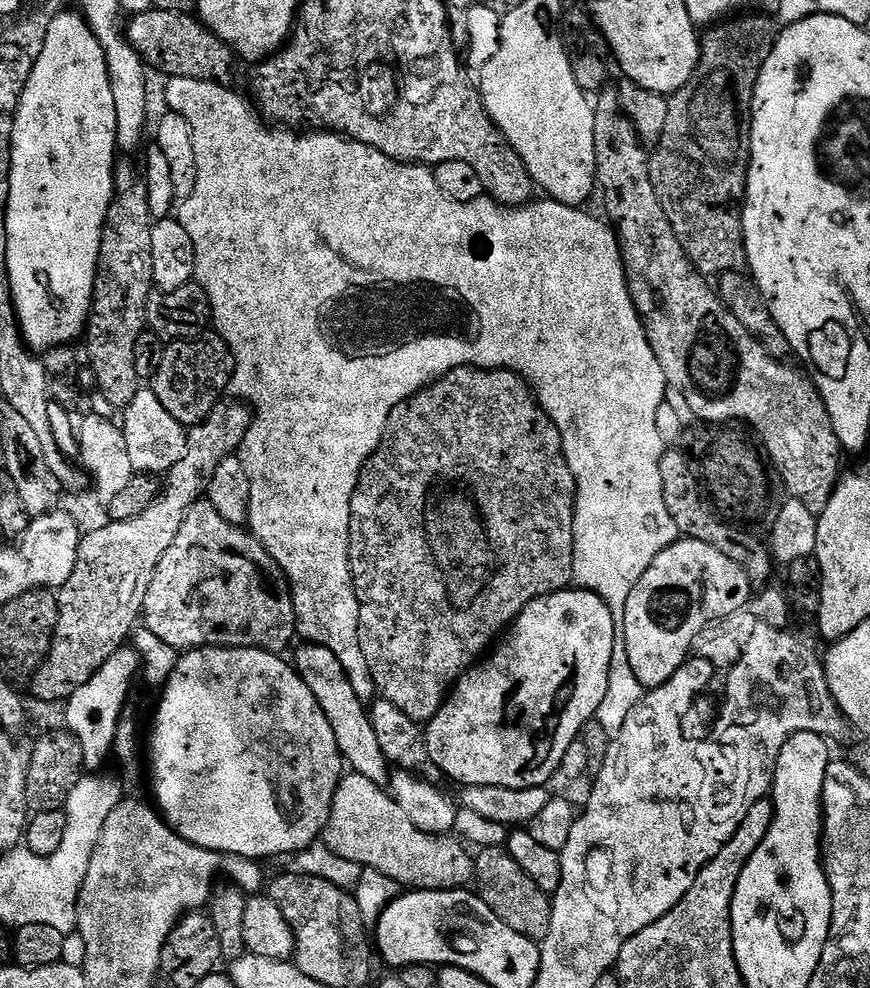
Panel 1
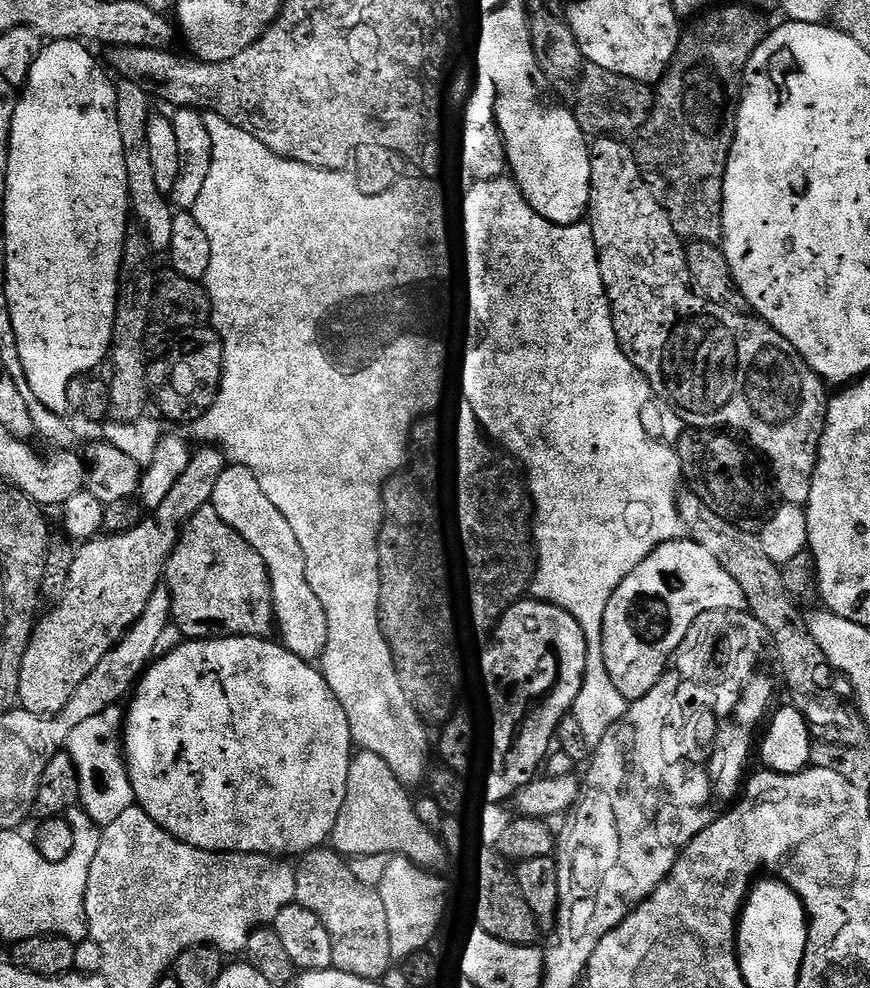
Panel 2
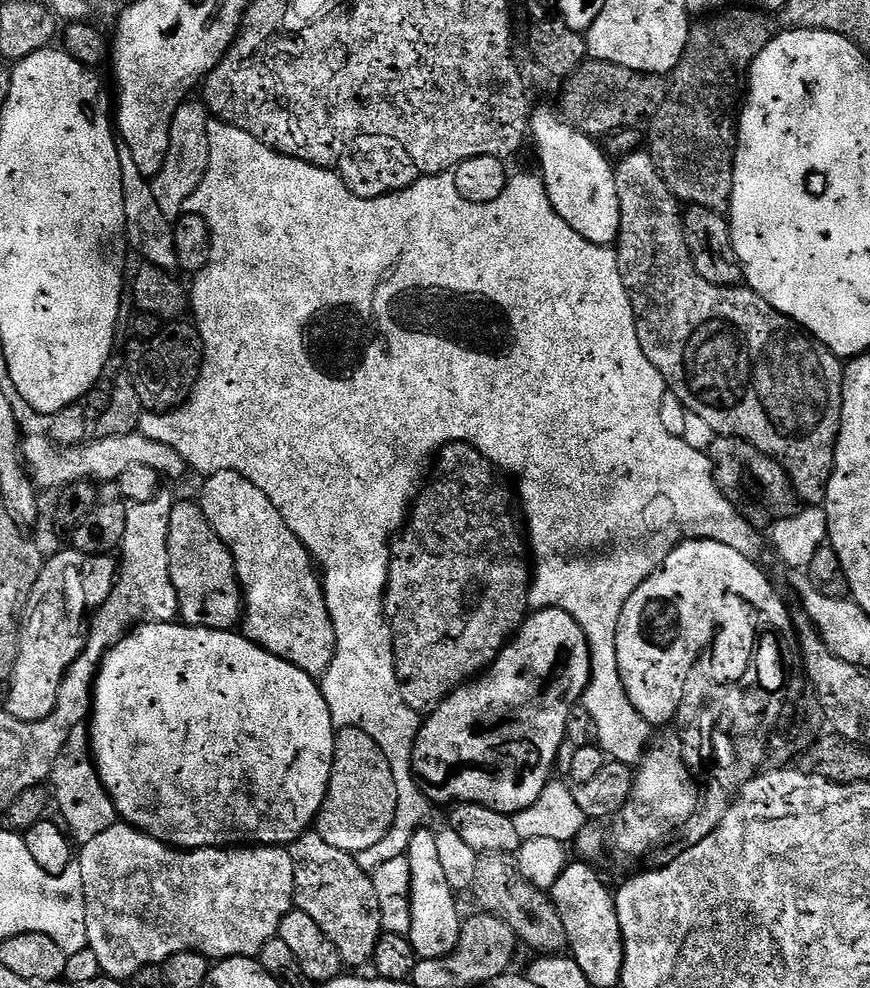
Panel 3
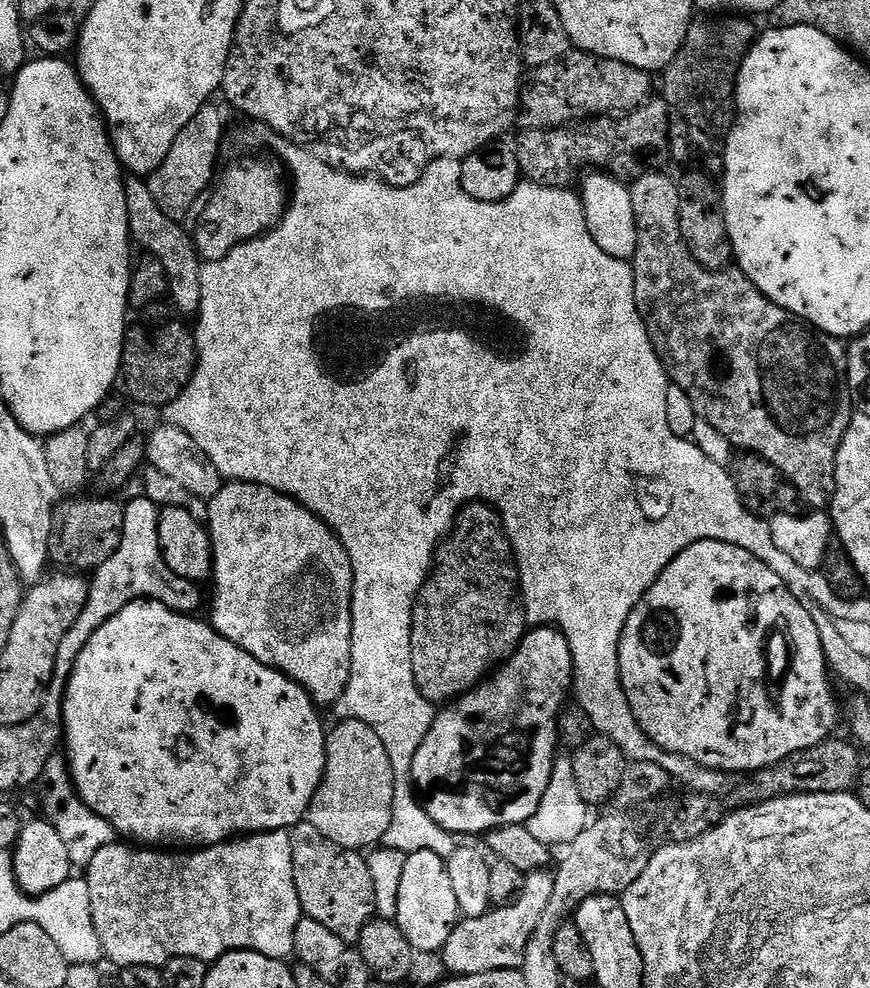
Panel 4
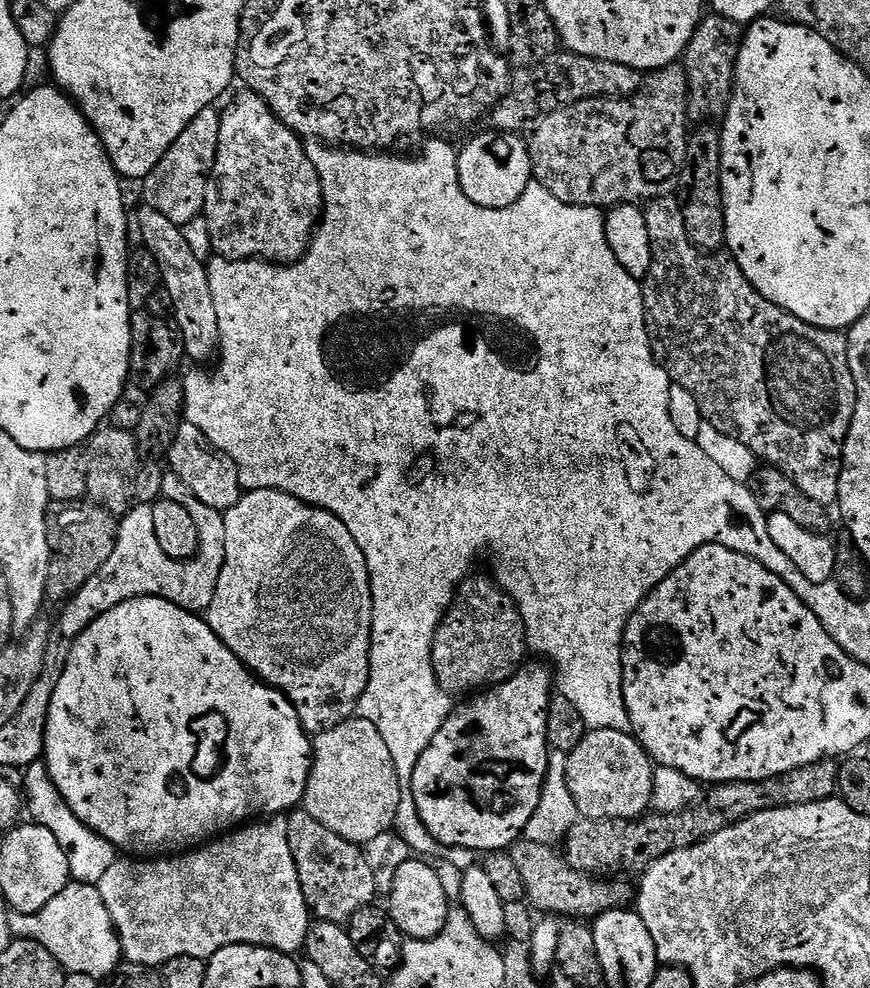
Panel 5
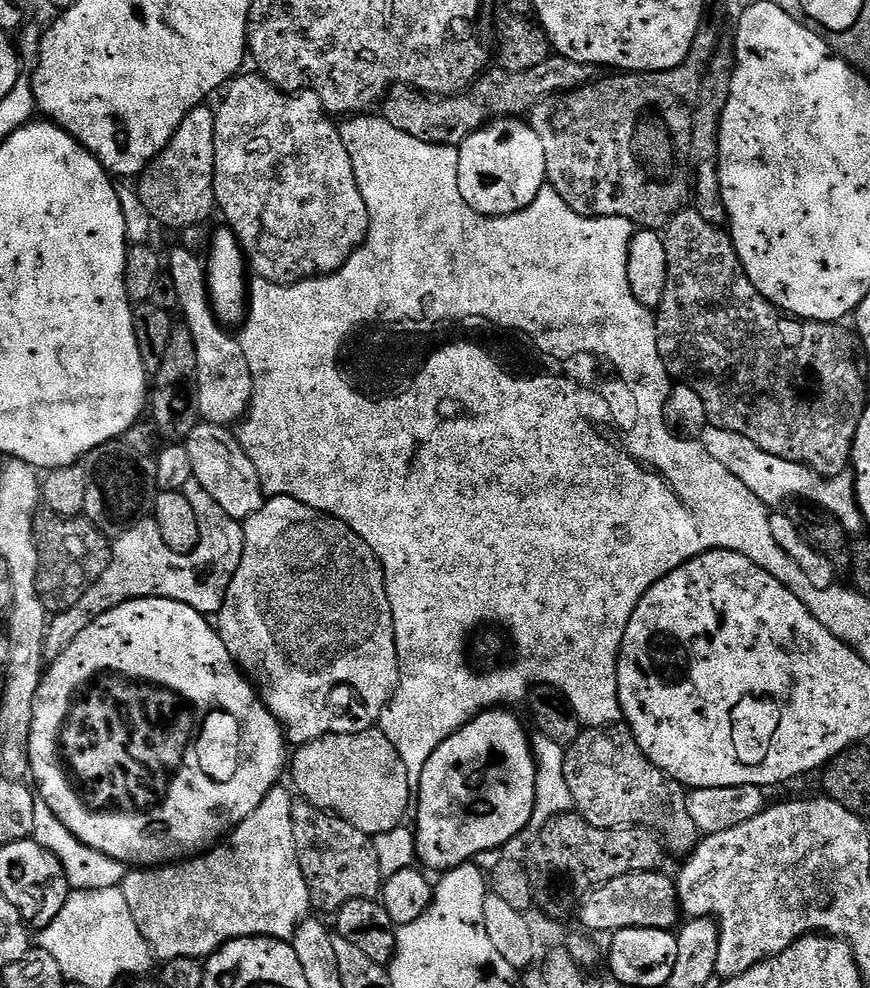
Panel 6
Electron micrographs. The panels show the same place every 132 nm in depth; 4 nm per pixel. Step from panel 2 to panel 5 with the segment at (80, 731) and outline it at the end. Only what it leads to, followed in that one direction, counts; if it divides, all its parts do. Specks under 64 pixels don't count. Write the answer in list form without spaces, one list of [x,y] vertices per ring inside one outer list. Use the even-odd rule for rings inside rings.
[[[47,763],[31,764],[24,773],[22,788],[26,793],[27,811],[28,808],[32,811],[31,819],[46,830],[50,830],[50,834],[54,834],[54,838],[58,838],[58,842],[70,862],[72,880],[78,884],[99,886],[106,875],[106,870],[110,870],[110,866],[114,866],[114,862],[118,859],[118,849],[106,838],[102,838],[97,832],[90,830],[90,826],[82,823],[78,814],[74,814],[74,810],[70,810],[66,798],[62,798],[59,786],[53,782],[52,775],[48,772]]]

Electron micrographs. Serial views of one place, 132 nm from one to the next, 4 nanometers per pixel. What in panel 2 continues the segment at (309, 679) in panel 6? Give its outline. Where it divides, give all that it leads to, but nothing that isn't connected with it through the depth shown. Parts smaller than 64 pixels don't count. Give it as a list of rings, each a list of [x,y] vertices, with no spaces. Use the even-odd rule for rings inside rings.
[[[241,464],[226,466],[222,474],[218,474],[212,486],[210,506],[218,514],[218,518],[222,518],[222,522],[233,528],[260,556],[267,572],[267,591],[272,601],[274,628],[277,633],[280,631],[279,643],[295,656],[307,657],[308,647],[312,644],[312,612],[308,609],[310,600],[306,595],[306,585],[298,567],[297,557],[286,539],[284,519],[278,514],[276,507],[268,501],[266,494],[262,494],[250,470],[246,470]]]

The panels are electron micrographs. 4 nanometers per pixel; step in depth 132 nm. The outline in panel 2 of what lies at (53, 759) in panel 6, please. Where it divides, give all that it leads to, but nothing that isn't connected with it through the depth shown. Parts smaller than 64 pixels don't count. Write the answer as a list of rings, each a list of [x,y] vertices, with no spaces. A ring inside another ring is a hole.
[[[226,636],[223,638],[192,638],[187,642],[180,642],[173,652],[165,654],[161,660],[153,659],[151,663],[143,669],[144,677],[135,685],[134,691],[131,693],[132,705],[129,706],[128,712],[126,708],[126,719],[122,724],[122,751],[126,761],[126,771],[128,780],[132,784],[132,795],[135,803],[144,811],[152,821],[157,824],[161,830],[168,832],[175,840],[180,840],[183,844],[189,844],[195,848],[201,848],[207,852],[257,852],[259,856],[270,856],[281,858],[287,852],[296,852],[295,854],[303,854],[311,852],[313,848],[323,845],[326,837],[330,832],[330,821],[334,816],[334,800],[332,804],[332,787],[336,784],[336,720],[338,724],[338,708],[334,703],[331,692],[328,691],[328,684],[324,677],[320,675],[315,667],[312,668],[309,662],[303,656],[295,656],[290,650],[286,650],[284,645],[279,642],[273,642],[271,639],[261,638],[258,636]]]

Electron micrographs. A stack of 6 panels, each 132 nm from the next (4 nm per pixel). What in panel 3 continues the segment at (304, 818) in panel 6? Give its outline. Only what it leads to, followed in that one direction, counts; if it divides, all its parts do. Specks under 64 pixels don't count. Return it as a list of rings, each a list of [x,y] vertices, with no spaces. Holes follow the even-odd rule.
[[[315,830],[301,834],[294,843],[287,845],[287,850],[294,862],[295,907],[310,914],[310,918],[318,922],[318,930],[322,930],[322,934],[326,934],[326,938],[334,942],[334,950],[338,950],[345,966],[352,970],[360,970],[363,969],[360,968],[363,964],[371,965],[376,943],[380,941],[382,935],[378,898],[375,897],[371,875],[364,872],[362,866],[358,866],[353,853],[330,846]]]

